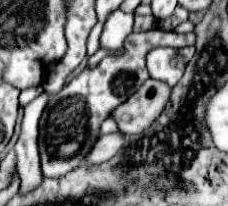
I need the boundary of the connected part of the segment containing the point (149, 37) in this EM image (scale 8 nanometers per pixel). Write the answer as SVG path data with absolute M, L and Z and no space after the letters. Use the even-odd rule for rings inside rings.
M159 28L151 32L133 32L125 40L125 54L119 58L103 58L97 66L85 68L77 78L67 82L63 90L55 96L49 96L49 102L43 110L39 122L39 152L41 152L41 170L47 178L59 178L87 158L91 148L99 138L101 122L123 104L137 88L149 78L147 72L147 54L159 46L191 46L195 44L195 32L177 34L163 32Z

